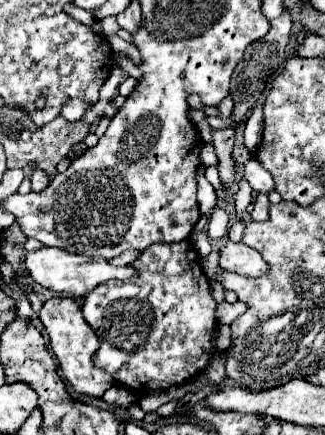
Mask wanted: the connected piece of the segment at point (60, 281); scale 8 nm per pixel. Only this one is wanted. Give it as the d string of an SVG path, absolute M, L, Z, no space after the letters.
M44 246L42 250L36 252L28 252L24 266L28 270L28 274L44 288L54 290L58 294L70 294L74 298L78 296L86 296L90 290L94 290L98 284L108 282L112 278L116 280L128 280L130 276L136 276L138 270L132 264L126 266L112 266L108 260L102 258L90 258L90 256L78 256L78 254L70 254L66 250L58 250L52 246Z

